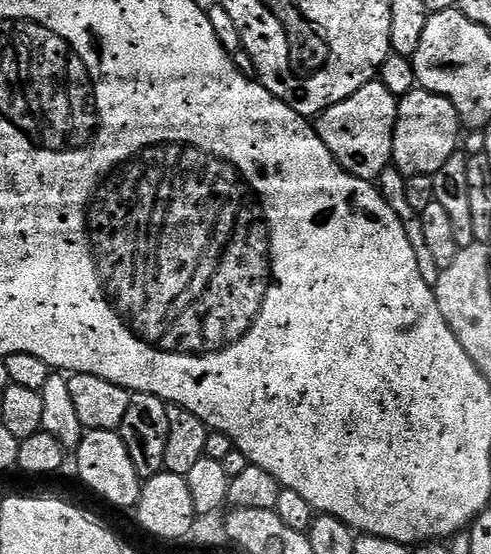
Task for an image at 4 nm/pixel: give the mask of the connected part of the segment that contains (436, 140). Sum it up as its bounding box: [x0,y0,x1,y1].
[393,87,464,177]

